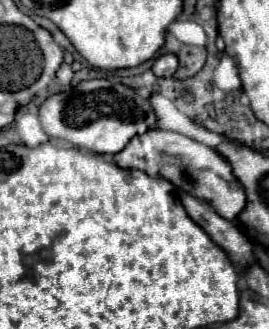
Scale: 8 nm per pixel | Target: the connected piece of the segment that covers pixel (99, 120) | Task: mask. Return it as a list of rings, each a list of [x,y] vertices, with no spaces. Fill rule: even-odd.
[[[91,79],[79,83],[73,91],[55,93],[39,107],[39,121],[49,137],[65,139],[79,149],[93,153],[119,153],[133,135],[141,135],[157,125],[155,111],[131,87],[111,83],[107,79]]]

